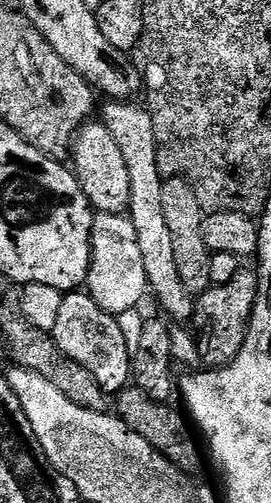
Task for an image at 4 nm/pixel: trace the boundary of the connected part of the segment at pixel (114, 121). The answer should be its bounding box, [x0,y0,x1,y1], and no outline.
[101,100,196,322]

